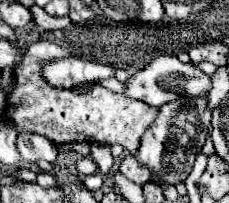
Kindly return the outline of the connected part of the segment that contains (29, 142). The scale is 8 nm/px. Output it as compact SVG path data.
M33 133L19 135L17 137L17 149L27 163L37 163L39 159L55 163L55 159L59 155L55 143L51 143L49 139L41 137L41 135L33 135Z

